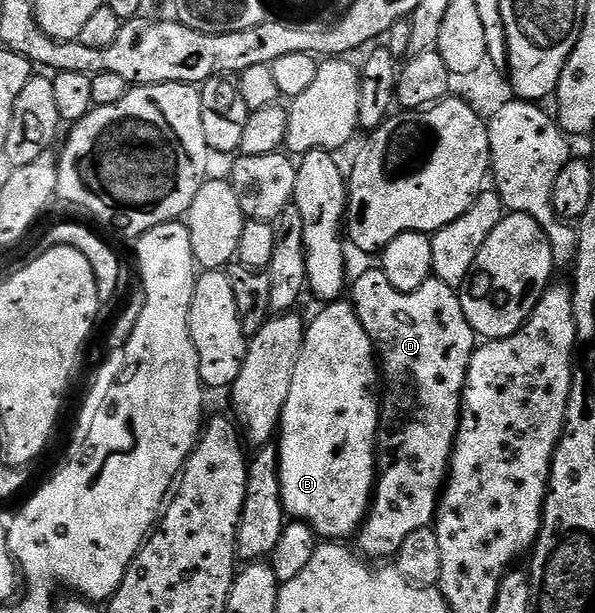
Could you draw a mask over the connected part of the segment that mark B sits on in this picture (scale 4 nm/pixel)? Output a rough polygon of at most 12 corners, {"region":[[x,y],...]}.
{"region":[[353,305],[309,319],[282,409],[282,509],[357,535],[380,370]]}

